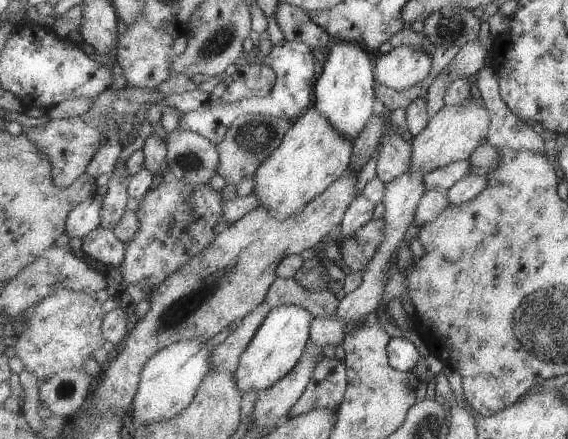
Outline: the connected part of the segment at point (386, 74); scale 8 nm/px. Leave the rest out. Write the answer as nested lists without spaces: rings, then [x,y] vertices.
[[[394,48],[386,55],[377,55],[374,75],[377,84],[404,91],[422,83],[431,74],[430,49]]]

